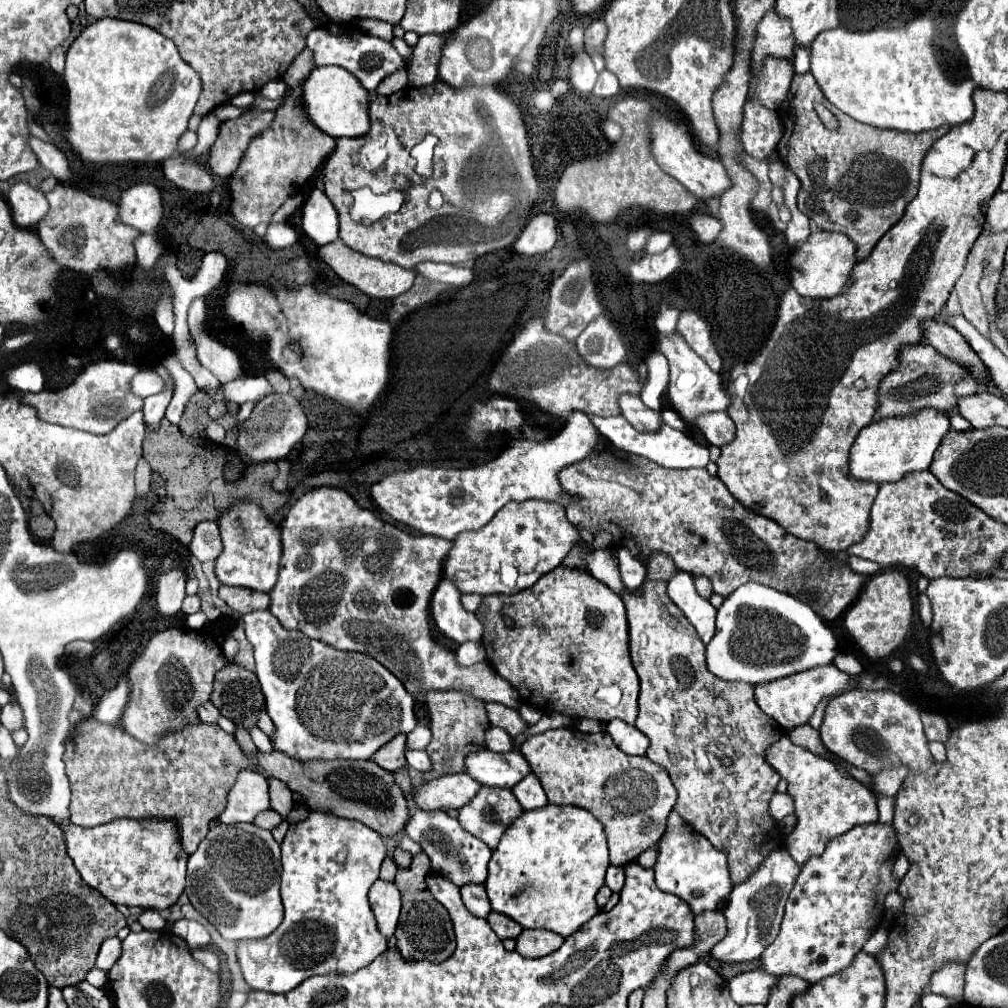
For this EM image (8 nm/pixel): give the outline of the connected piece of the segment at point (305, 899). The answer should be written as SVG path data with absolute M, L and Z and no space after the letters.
M309 809L307 819L289 825L289 831L281 843L283 873L281 873L281 899L285 907L285 919L265 939L239 941L237 959L245 981L251 989L269 993L289 993L301 981L313 975L355 973L371 963L387 949L387 937L379 933L377 919L371 911L367 891L379 877L379 865L383 863L387 849L383 839L361 821L349 821L333 815L331 811Z

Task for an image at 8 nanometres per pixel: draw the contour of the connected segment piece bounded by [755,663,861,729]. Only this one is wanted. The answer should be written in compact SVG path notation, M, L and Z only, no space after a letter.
M833 663L825 667L813 667L811 671L803 671L797 675L791 675L789 679L777 679L773 683L763 683L761 687L755 687L755 699L771 719L775 719L783 729L795 729L797 725L803 725L813 715L815 707L833 695L841 695L845 691L861 689L861 675L847 675L839 671Z

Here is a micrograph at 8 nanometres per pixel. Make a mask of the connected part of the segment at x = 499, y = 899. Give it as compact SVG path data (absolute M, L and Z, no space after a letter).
M545 805L541 809L523 811L523 815L507 827L489 861L489 877L485 887L493 911L511 917L525 929L547 929L567 937L599 911L595 895L605 883L607 867L609 849L601 823L581 807Z

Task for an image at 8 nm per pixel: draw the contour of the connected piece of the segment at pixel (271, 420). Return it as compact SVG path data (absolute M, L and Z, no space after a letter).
M291 393L267 395L263 401L255 405L255 409L251 411L251 417L241 423L239 439L237 439L239 451L251 457L253 463L275 461L275 459L285 457L293 449L293 445L303 439L305 431L307 431L307 417L297 397L293 397Z

